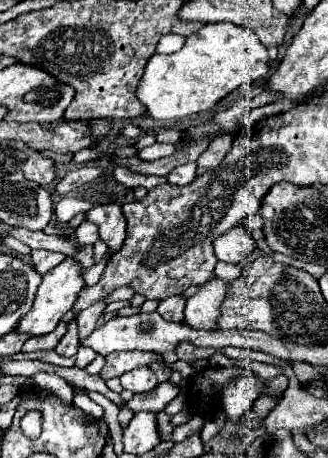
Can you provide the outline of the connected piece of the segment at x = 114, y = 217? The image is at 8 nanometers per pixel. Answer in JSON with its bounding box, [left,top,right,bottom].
[88,201,126,251]

